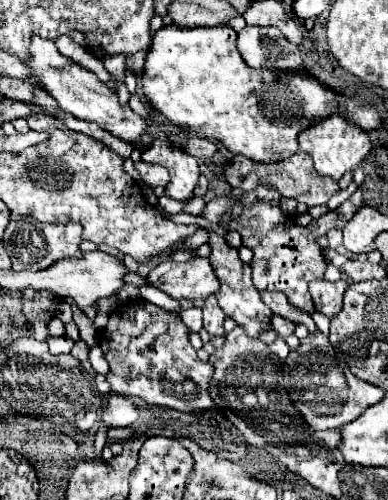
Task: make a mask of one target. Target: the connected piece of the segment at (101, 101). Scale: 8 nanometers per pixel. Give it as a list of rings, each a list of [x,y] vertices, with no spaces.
[[[34,38],[34,42],[30,44],[30,54],[32,60],[26,62],[26,66],[30,66],[30,72],[34,74],[34,80],[38,80],[42,84],[42,88],[56,98],[56,102],[60,104],[60,108],[76,118],[88,120],[88,122],[96,122],[102,130],[110,132],[112,136],[118,136],[126,142],[132,144],[140,144],[142,136],[148,132],[148,122],[146,118],[142,118],[140,114],[132,112],[132,108],[126,104],[122,106],[118,102],[118,94],[114,88],[102,84],[96,74],[92,74],[90,70],[82,68],[78,62],[62,56],[56,48],[54,42],[50,40],[42,40],[42,38]]]

